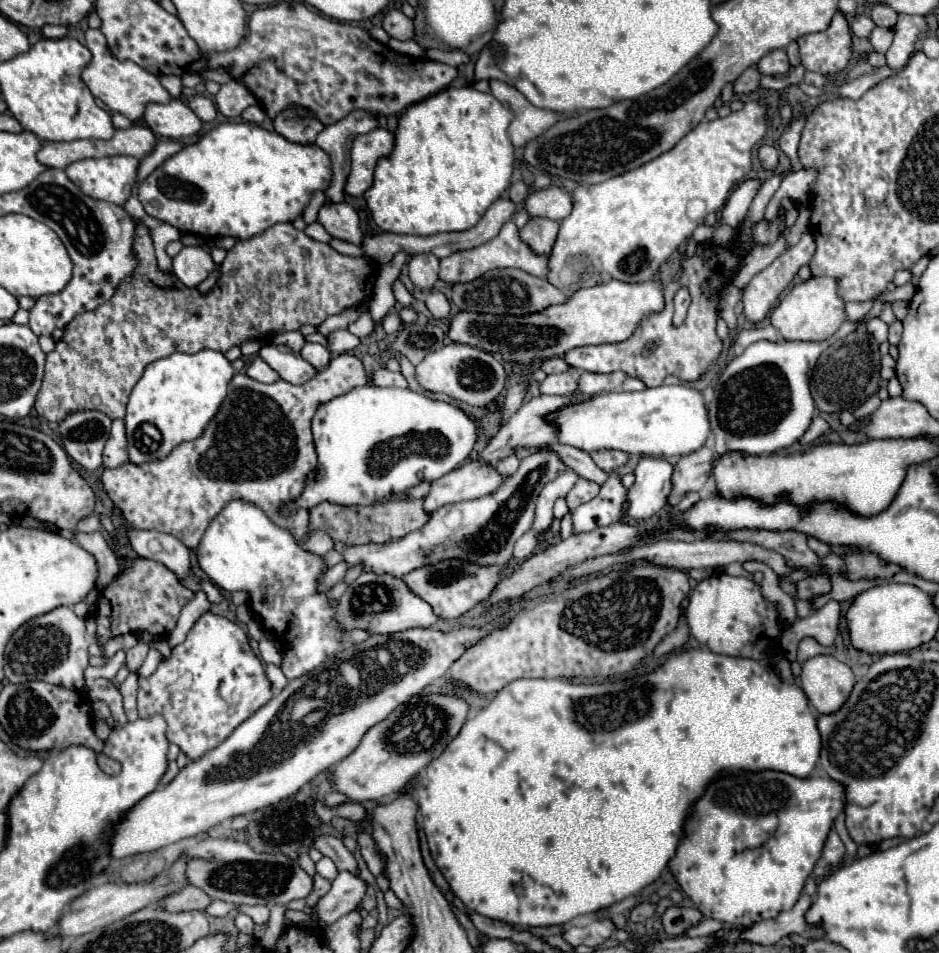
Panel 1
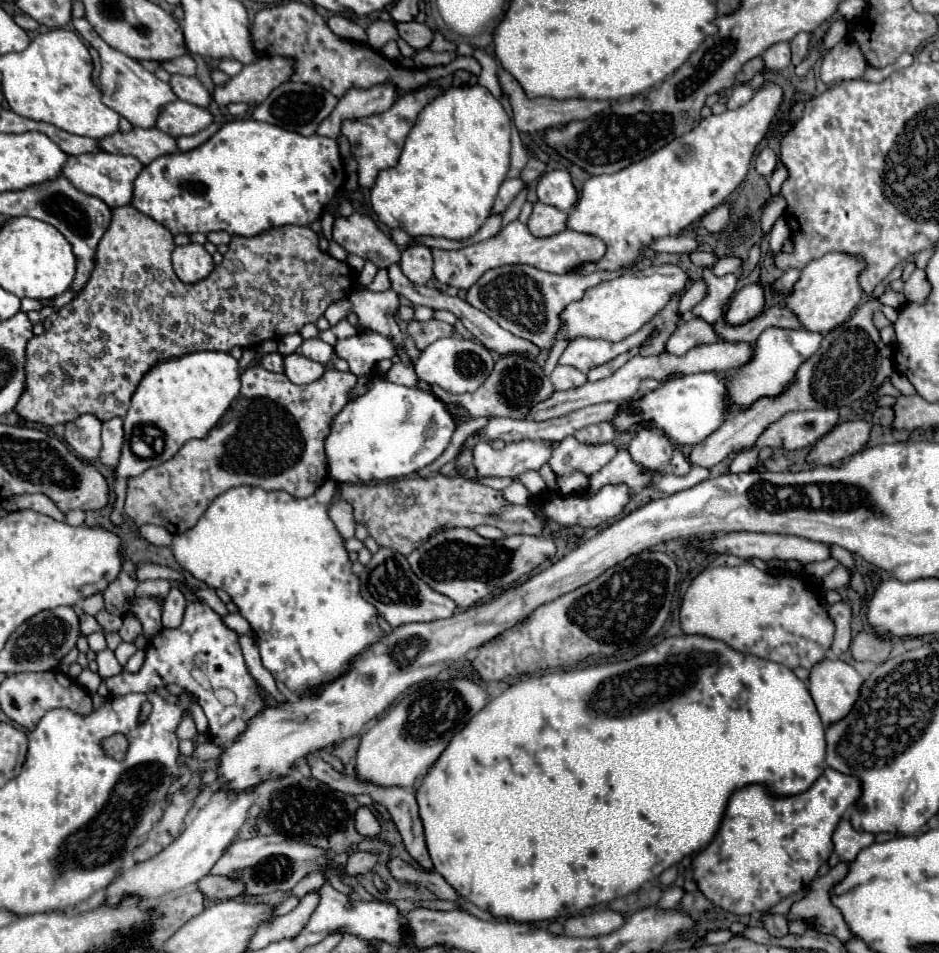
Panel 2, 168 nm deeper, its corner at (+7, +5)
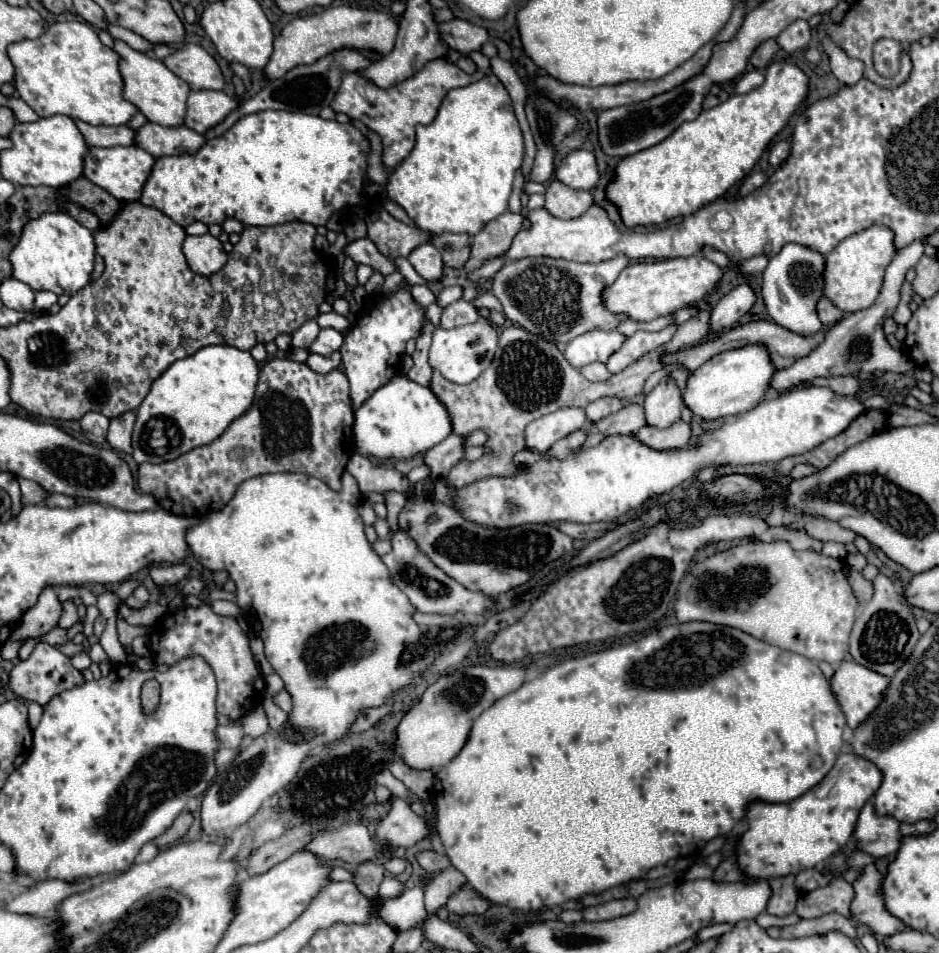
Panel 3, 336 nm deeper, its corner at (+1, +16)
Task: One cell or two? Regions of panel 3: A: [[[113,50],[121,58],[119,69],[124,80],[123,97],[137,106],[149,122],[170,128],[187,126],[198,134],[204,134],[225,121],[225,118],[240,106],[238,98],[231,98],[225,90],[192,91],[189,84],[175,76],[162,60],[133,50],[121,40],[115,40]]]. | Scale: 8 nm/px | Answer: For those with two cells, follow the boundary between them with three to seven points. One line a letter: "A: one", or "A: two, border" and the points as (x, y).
A: two, border (191, 90), (186, 100), (184, 125)

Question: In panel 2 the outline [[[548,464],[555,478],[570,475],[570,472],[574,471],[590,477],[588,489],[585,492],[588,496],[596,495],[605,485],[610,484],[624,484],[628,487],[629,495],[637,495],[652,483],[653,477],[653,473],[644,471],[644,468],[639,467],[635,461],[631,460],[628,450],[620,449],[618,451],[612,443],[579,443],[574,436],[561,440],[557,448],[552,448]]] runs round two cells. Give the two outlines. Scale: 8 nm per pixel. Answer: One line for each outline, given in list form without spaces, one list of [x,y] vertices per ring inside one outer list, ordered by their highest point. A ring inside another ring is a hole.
[[[571,436],[561,440],[557,448],[552,448],[548,464],[555,478],[570,475],[574,471],[591,477],[611,462],[616,453],[618,449],[612,443],[584,444]]]
[[[620,449],[611,462],[590,477],[585,493],[592,496],[605,485],[624,484],[628,487],[629,495],[637,495],[652,483],[652,477],[653,473],[644,471],[631,460],[628,450]]]

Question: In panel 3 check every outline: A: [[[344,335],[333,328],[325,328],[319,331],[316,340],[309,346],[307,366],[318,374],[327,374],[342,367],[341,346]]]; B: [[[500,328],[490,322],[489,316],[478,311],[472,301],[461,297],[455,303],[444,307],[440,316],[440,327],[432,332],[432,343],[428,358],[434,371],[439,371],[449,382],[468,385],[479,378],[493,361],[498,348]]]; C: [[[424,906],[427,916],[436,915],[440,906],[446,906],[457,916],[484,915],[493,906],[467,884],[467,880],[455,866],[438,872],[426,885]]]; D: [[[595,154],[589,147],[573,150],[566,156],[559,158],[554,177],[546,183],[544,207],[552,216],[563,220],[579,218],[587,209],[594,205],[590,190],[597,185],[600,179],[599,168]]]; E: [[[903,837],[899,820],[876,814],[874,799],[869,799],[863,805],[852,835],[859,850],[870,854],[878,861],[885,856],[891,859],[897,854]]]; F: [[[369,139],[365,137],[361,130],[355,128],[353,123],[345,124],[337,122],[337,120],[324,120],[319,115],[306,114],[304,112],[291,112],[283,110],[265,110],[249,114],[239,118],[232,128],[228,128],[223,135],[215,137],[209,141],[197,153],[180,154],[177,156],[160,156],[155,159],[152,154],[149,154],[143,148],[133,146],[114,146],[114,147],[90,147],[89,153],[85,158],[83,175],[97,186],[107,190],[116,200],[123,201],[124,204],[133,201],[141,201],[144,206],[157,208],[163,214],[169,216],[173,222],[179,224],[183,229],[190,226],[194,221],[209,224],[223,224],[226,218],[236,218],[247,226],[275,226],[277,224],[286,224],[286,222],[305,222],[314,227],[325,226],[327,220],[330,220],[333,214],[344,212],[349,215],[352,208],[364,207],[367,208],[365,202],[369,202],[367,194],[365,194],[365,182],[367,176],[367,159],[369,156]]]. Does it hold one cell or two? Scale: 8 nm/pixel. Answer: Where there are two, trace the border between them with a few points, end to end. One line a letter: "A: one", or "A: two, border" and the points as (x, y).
A: two, border (339, 350), (337, 349), (327, 355), (310, 353)
B: two, border (481, 312), (473, 322), (450, 328), (439, 327)
C: two, border (466, 884), (462, 884), (449, 897), (446, 905)
D: two, border (554, 177), (567, 186), (575, 189), (587, 189), (589, 191)
E: one
F: two, border (156, 159), (143, 184), (140, 200)

